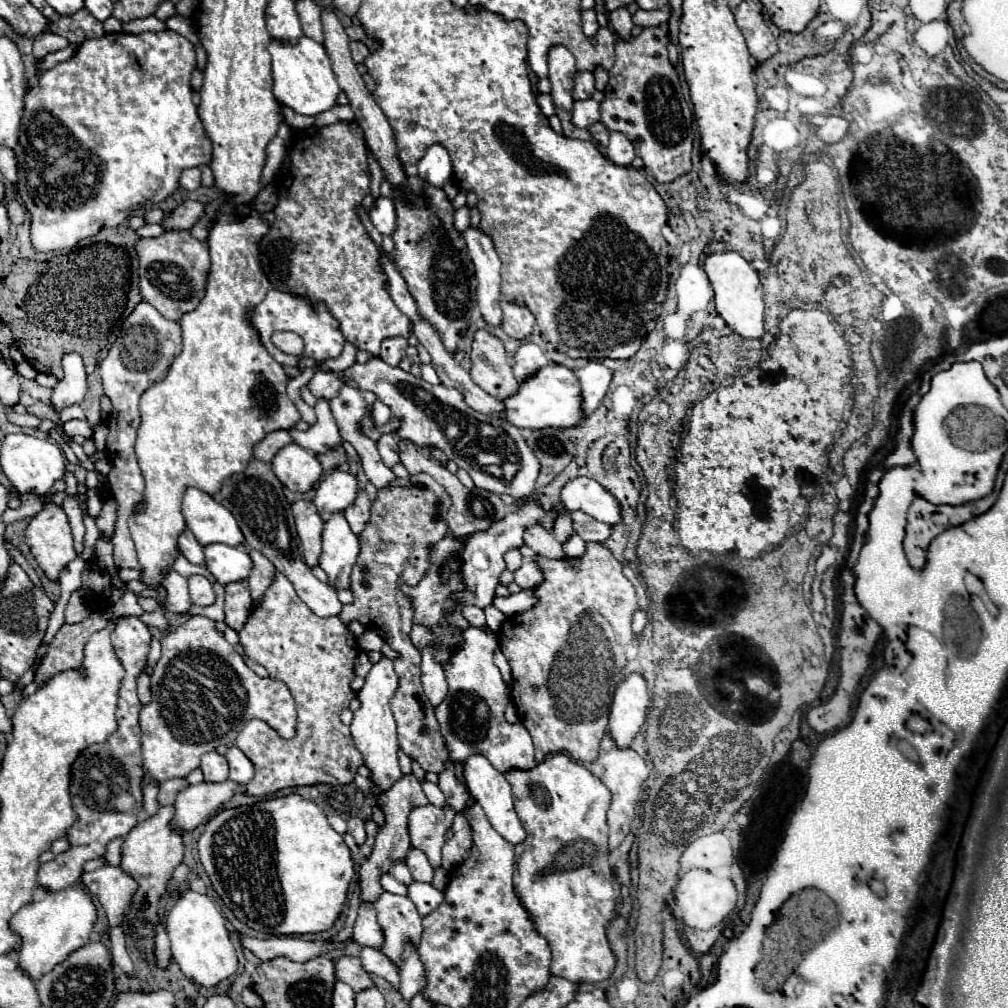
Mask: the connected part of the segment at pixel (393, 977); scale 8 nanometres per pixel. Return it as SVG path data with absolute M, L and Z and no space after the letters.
M365 947L361 951L361 965L367 973L373 973L373 975L383 975L395 989L397 989L397 969L393 967L393 963L379 951L379 949L371 949L371 947Z

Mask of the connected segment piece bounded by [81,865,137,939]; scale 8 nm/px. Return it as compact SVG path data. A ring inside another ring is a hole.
M99 867L97 871L83 873L81 879L85 881L85 887L89 893L97 897L97 901L103 905L107 911L107 917L113 927L113 937L121 939L121 917L131 901L131 895L137 889L135 879L125 875L119 867Z

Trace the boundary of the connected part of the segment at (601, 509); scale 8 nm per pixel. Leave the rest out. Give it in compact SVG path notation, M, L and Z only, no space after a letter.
M575 477L561 489L561 505L569 511L583 511L597 521L615 525L621 521L617 499L605 491L595 479Z

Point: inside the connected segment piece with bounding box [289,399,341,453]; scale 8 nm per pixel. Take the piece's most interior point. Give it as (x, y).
(324, 435)

